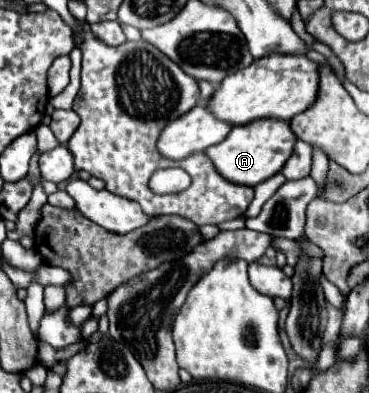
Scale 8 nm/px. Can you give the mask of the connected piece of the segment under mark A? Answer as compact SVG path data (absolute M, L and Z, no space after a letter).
M257 119L255 123L233 127L233 135L229 135L225 143L217 143L217 147L209 147L209 151L205 153L209 159L213 159L213 165L221 175L225 175L225 179L255 187L281 171L285 161L291 157L295 143L297 137L287 121Z

